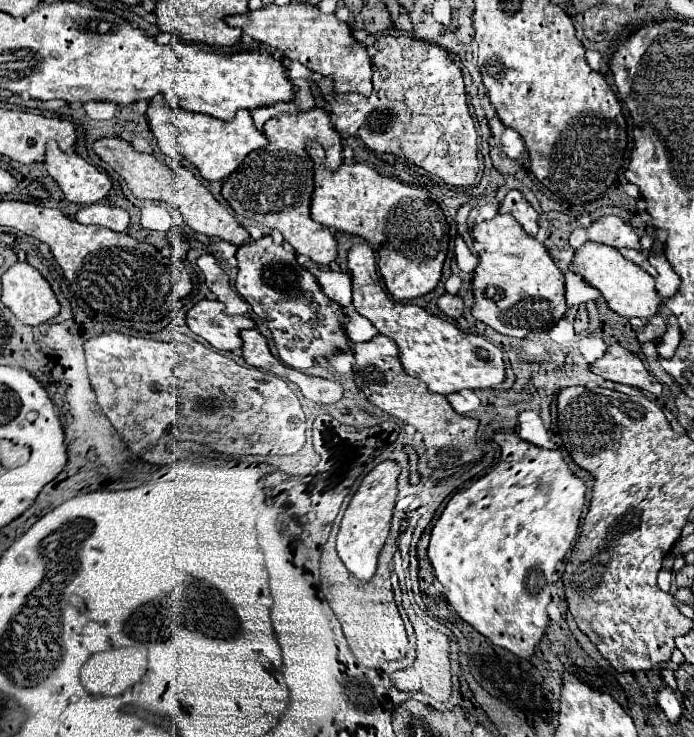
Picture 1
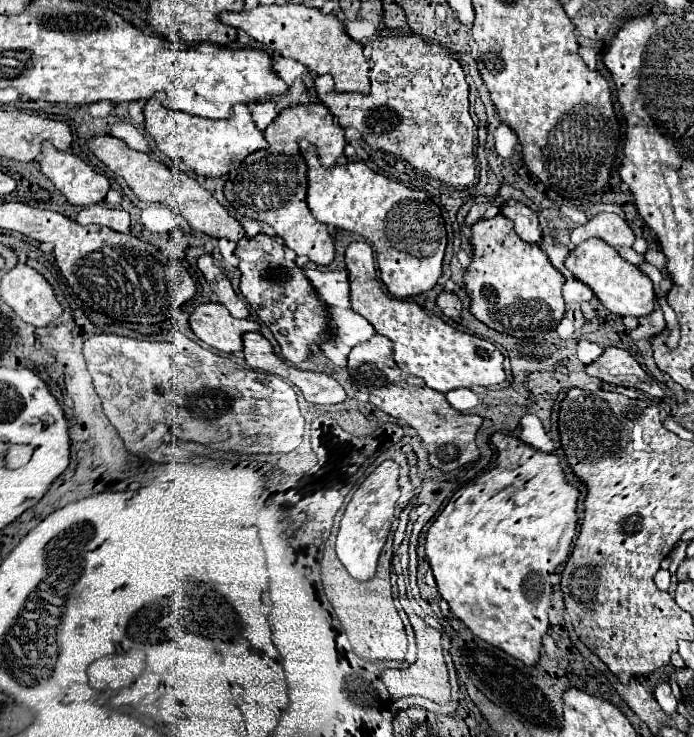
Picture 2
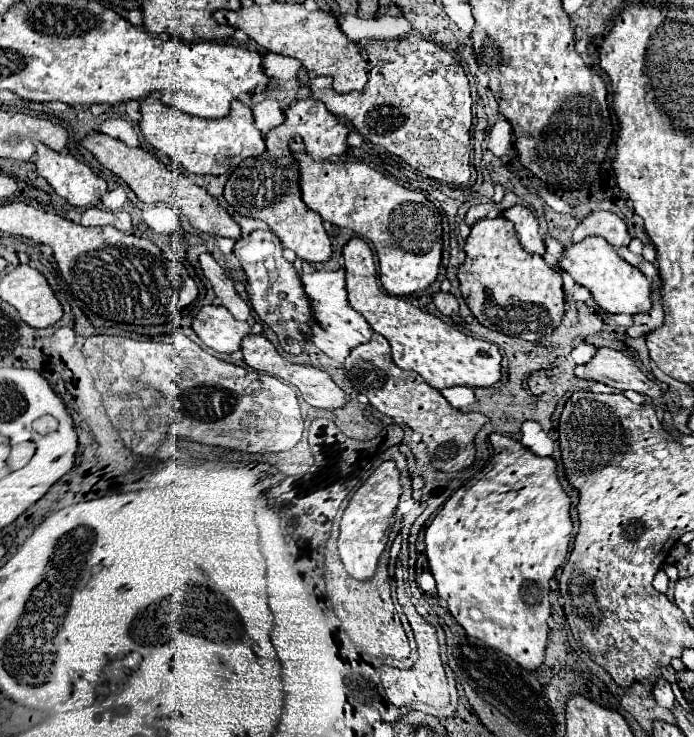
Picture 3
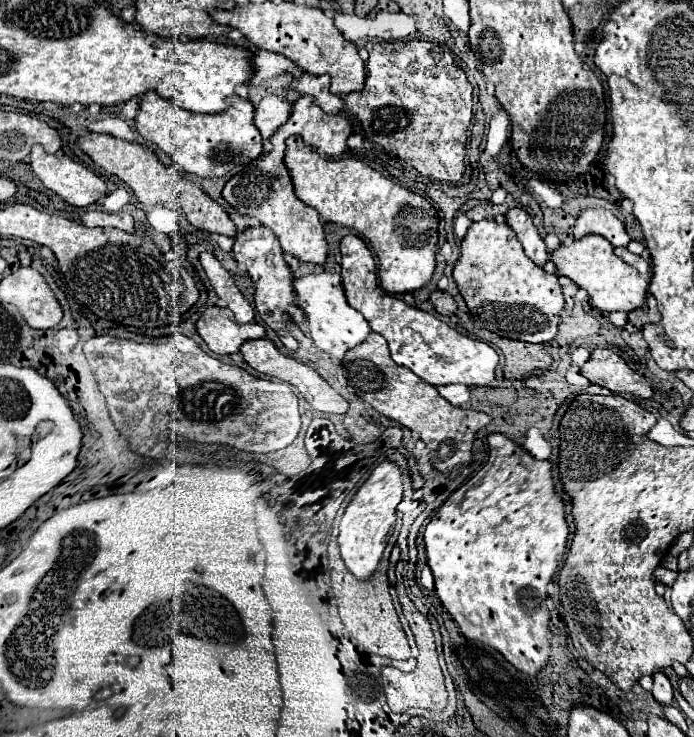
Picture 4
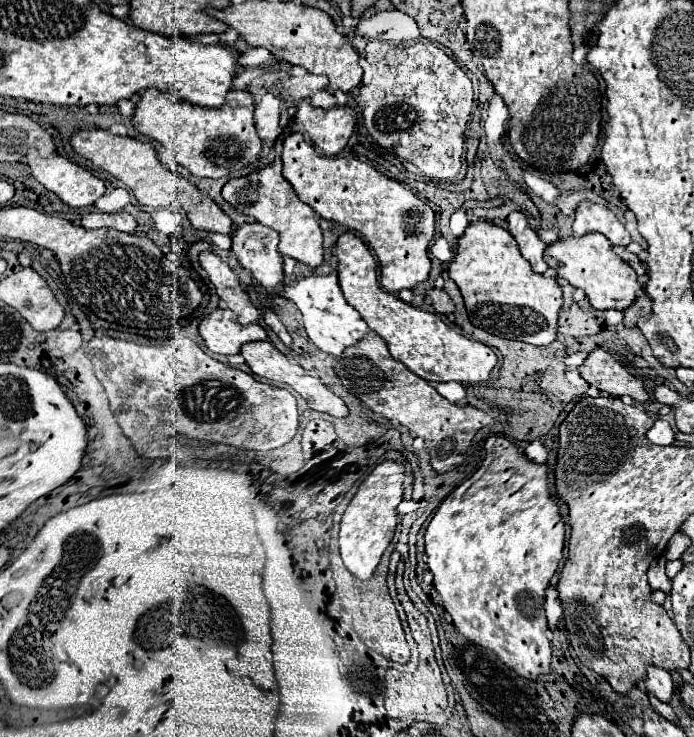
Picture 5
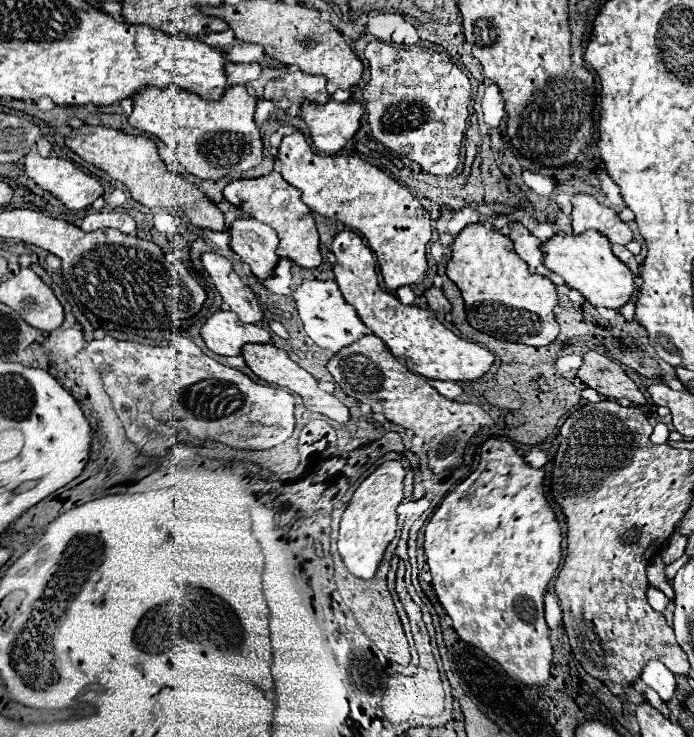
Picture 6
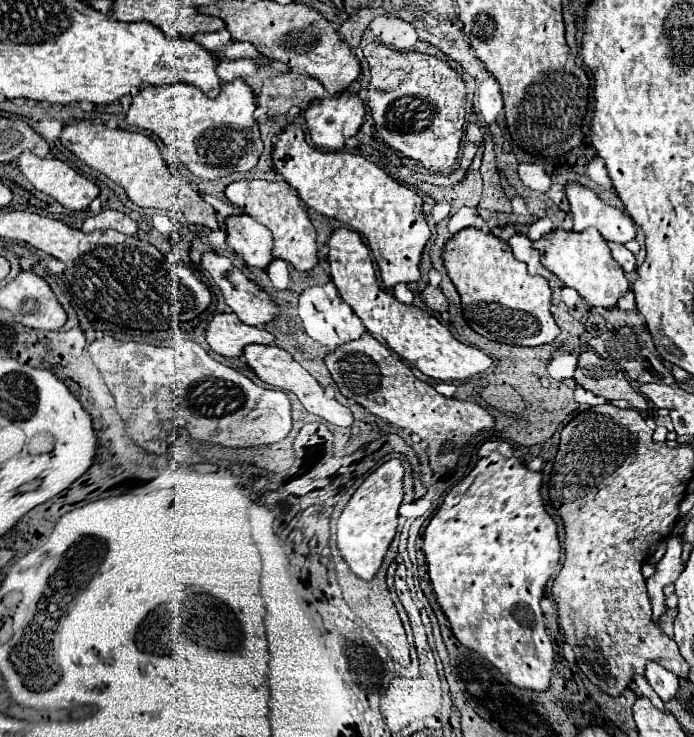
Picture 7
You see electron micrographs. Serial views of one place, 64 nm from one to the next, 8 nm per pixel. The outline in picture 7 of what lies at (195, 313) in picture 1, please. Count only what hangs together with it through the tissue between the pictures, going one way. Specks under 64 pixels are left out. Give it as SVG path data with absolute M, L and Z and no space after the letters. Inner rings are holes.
M216 314L204 334L210 348L226 358L242 356L242 350L248 344L274 342L274 336L268 330L242 324L236 314Z

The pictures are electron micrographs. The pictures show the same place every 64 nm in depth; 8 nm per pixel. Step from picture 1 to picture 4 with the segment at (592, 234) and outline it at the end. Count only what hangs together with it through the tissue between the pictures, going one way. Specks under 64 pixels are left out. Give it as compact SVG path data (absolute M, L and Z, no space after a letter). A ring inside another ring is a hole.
M586 208L580 212L574 224L574 238L580 240L586 234L600 234L612 246L628 246L630 236L626 234L624 222L604 208Z

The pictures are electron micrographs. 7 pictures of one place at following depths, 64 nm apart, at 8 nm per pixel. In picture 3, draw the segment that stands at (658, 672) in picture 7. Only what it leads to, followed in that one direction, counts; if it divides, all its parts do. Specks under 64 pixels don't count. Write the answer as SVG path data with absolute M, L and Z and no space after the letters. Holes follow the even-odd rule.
M658 678L656 684L654 684L654 690L652 690L656 702L666 708L666 710L672 710L674 708L674 694L670 690L670 684L664 680L664 678Z

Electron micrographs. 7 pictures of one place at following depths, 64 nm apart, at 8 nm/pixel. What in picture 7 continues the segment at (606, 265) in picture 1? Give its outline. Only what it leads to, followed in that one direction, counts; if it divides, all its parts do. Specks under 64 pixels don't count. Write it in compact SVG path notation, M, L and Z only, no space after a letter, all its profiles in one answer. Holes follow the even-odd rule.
M594 228L584 230L580 234L566 232L566 230L554 230L548 236L536 240L534 248L540 252L542 264L552 274L556 274L566 286L574 288L592 306L614 308L618 300L630 290L630 280L626 278L626 272L612 258L608 242Z

